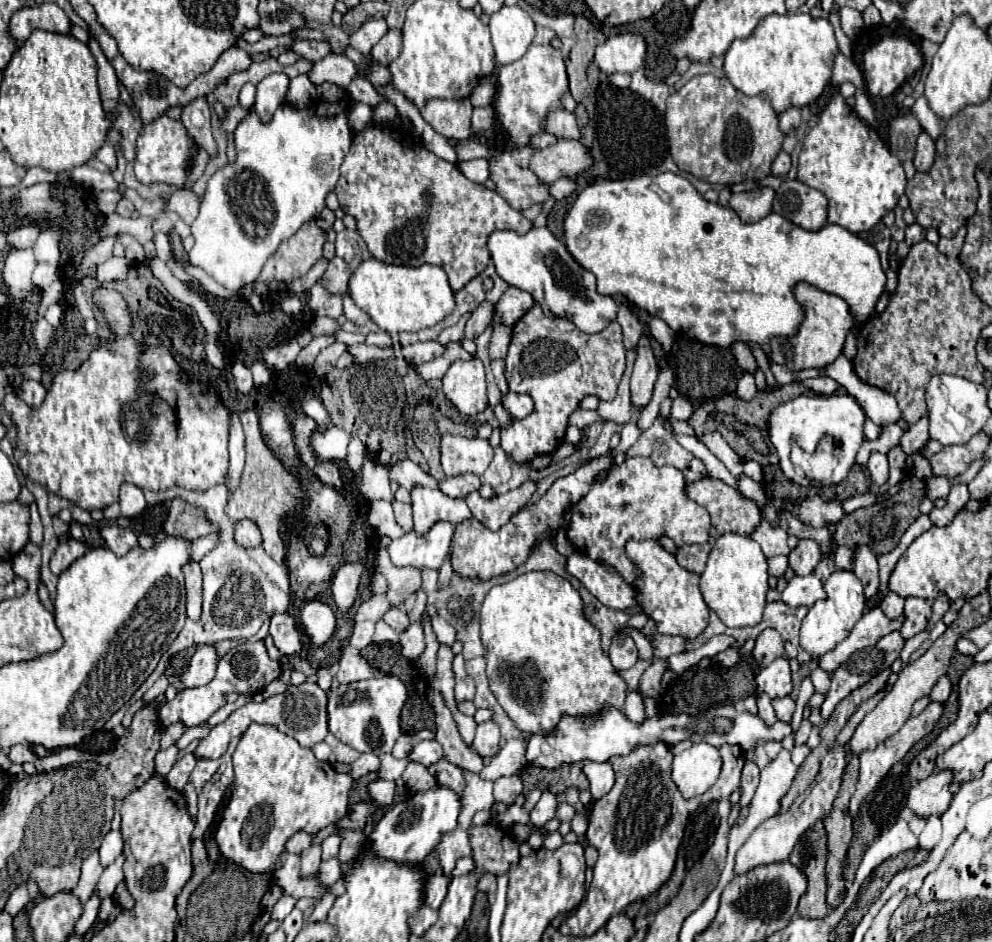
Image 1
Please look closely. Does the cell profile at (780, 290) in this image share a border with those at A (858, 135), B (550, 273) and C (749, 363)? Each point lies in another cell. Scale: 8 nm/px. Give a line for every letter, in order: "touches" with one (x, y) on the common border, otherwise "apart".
A: touches (843, 227)
B: touches (586, 269)
C: touches (736, 340)

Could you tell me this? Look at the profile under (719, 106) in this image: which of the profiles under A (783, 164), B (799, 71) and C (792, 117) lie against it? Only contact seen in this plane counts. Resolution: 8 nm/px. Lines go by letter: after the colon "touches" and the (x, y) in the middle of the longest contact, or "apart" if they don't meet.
A: touches (774, 160)
B: touches (752, 95)
C: touches (779, 127)

